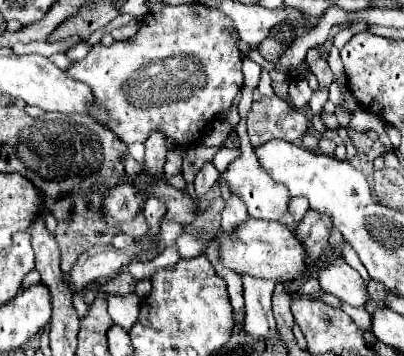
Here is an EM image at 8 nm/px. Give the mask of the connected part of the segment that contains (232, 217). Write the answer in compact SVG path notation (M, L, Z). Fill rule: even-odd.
M232 192L226 206L224 206L224 210L222 210L222 230L224 232L232 230L232 226L238 226L240 222L244 222L244 218L248 218L248 208L240 200L240 196L236 196Z

